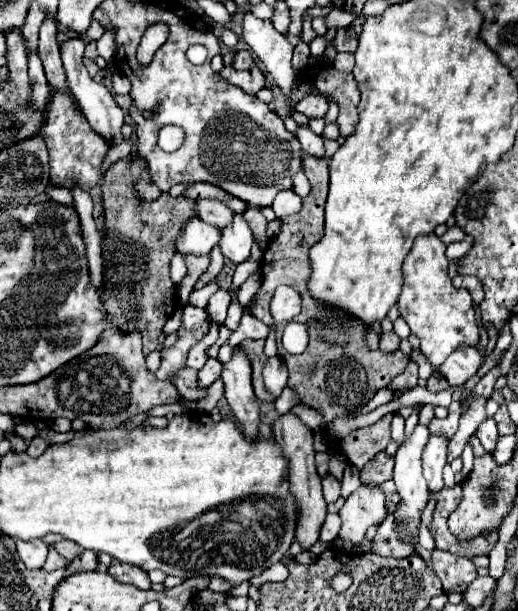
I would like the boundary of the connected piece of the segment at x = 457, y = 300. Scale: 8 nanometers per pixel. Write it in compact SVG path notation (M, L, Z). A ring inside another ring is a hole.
M436 234L418 236L414 240L412 250L404 260L404 288L398 298L398 308L400 308L400 316L410 326L412 334L420 338L420 350L426 354L426 358L432 362L436 370L442 364L442 360L446 360L460 344L468 344L468 346L478 344L478 326L472 308L472 298L468 290L466 294L458 294L458 290L452 286L452 280L448 278L448 260L444 256L444 242Z

